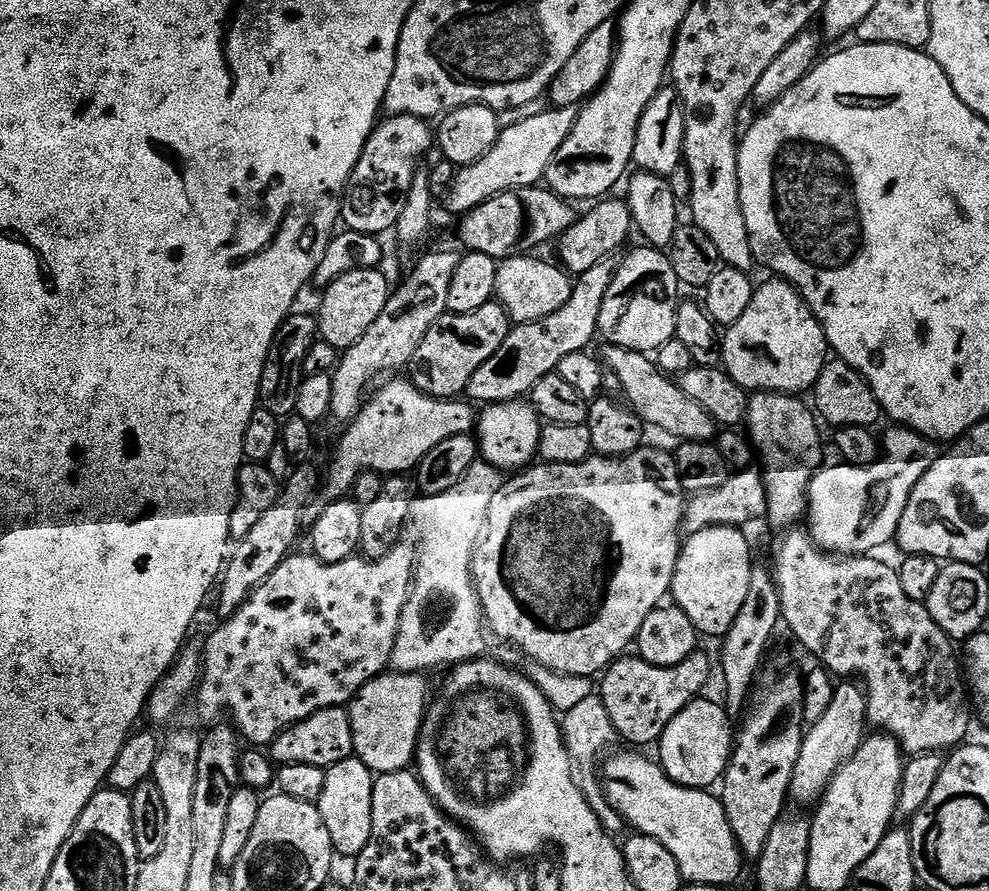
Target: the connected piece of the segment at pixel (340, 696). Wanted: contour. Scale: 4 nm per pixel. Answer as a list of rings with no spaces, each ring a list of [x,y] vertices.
[[[401,539],[400,543],[394,545],[388,554],[377,560],[370,560],[366,556],[357,554],[346,558],[342,562],[327,564],[311,554],[305,554],[305,556],[290,554],[287,556],[278,566],[278,570],[274,570],[274,574],[270,574],[270,578],[266,578],[266,582],[262,582],[262,586],[258,586],[258,590],[254,590],[248,596],[246,603],[233,616],[229,616],[223,622],[220,622],[224,624],[218,625],[209,634],[208,641],[203,641],[204,673],[200,676],[200,686],[194,696],[194,700],[200,703],[201,718],[212,720],[208,722],[216,722],[224,718],[224,715],[229,712],[233,720],[231,720],[231,723],[234,725],[237,733],[249,745],[268,746],[280,733],[287,730],[290,726],[310,718],[310,714],[314,714],[320,708],[338,708],[351,705],[356,695],[375,676],[383,676],[386,669],[391,665],[394,646],[398,638],[398,626],[408,601],[408,595],[412,589],[412,578],[418,563],[417,541],[414,542],[408,539]]]

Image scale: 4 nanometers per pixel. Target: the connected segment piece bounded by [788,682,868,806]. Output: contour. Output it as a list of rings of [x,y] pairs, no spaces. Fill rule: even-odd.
[[[840,682],[835,685],[830,706],[822,718],[804,733],[804,741],[798,754],[798,762],[794,766],[794,778],[790,782],[789,797],[800,804],[815,805],[834,774],[851,758],[858,746],[866,739],[868,724],[868,697],[864,695],[863,687],[856,682]]]

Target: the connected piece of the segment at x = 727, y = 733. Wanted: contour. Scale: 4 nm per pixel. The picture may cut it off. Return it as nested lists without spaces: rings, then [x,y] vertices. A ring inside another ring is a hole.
[[[704,699],[692,700],[676,715],[674,722],[666,726],[658,741],[658,763],[676,784],[708,790],[715,780],[717,783],[723,777],[732,759],[734,720],[723,703]]]

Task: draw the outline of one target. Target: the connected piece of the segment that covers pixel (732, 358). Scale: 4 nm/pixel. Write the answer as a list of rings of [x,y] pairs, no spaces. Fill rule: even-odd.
[[[768,278],[768,281],[764,285],[757,287],[752,294],[752,301],[750,306],[746,306],[746,310],[742,314],[742,318],[738,318],[738,322],[727,325],[726,331],[728,332],[724,336],[724,342],[722,338],[722,343],[718,348],[718,356],[722,361],[722,367],[725,372],[727,372],[730,378],[734,378],[734,382],[738,382],[738,386],[742,386],[746,390],[751,390],[753,393],[757,392],[778,392],[778,393],[789,393],[789,394],[804,394],[807,390],[815,389],[816,379],[818,374],[822,374],[824,365],[826,363],[826,357],[824,355],[829,355],[830,349],[828,347],[828,339],[826,334],[822,330],[822,326],[818,322],[818,318],[813,314],[812,311],[808,309],[808,303],[800,297],[800,293],[788,283],[787,280],[783,278]]]

